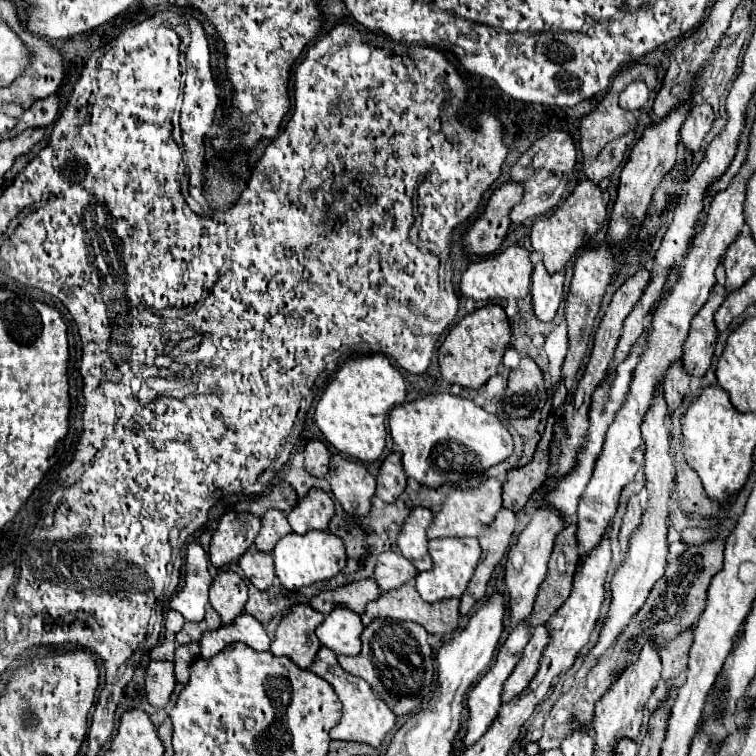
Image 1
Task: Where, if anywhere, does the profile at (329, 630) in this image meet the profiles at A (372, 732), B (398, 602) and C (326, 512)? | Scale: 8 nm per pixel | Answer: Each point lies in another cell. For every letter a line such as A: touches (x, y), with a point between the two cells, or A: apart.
A: touches (329, 648)
B: touches (361, 620)
C: apart

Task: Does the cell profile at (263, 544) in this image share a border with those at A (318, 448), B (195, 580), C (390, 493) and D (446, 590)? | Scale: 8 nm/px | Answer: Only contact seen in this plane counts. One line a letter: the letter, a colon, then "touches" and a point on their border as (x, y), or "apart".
A: apart
B: apart
C: apart
D: apart

